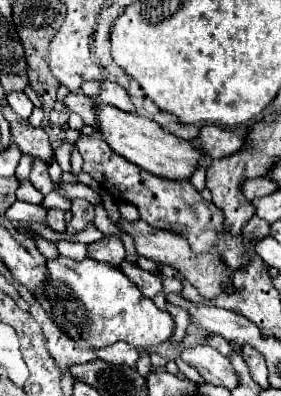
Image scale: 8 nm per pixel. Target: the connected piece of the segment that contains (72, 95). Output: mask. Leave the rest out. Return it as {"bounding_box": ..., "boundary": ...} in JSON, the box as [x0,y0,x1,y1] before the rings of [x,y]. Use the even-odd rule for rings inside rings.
{"bounding_box":[63,92,99,128],"boundary":[[[69,92],[69,94],[65,96],[63,104],[65,104],[71,112],[79,114],[85,124],[89,124],[89,126],[93,126],[93,128],[99,126],[99,124],[97,124],[97,112],[95,112],[95,102],[93,102],[93,98],[83,96],[81,92]]]}

